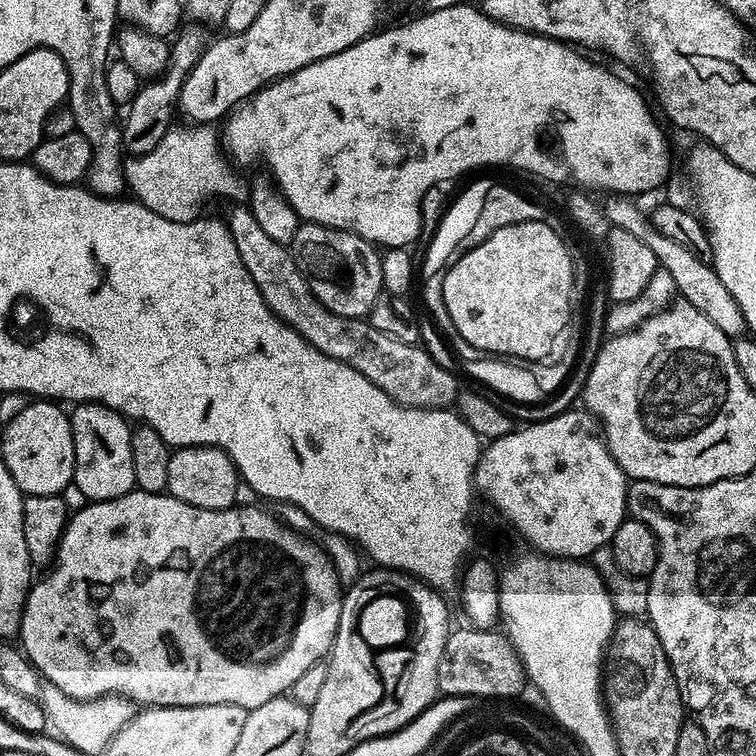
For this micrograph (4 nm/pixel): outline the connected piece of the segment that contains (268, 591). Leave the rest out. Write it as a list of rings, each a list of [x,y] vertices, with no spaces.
[[[133,490],[128,495],[121,498],[121,500],[110,500],[101,502],[88,502],[83,505],[85,508],[80,508],[71,513],[68,521],[68,526],[64,531],[64,535],[60,538],[58,545],[58,561],[60,565],[49,574],[45,580],[37,579],[33,583],[27,604],[24,605],[23,617],[21,621],[20,636],[24,638],[24,646],[22,645],[22,652],[24,656],[31,661],[33,667],[39,672],[40,676],[51,687],[62,690],[62,694],[66,694],[75,700],[98,700],[105,696],[115,696],[123,698],[136,706],[151,706],[153,708],[208,708],[216,707],[216,700],[232,700],[232,708],[242,708],[245,710],[260,710],[260,700],[265,700],[268,705],[273,703],[272,692],[276,692],[280,697],[285,695],[284,684],[288,684],[292,689],[299,685],[299,680],[307,674],[308,671],[313,671],[317,667],[312,660],[312,656],[318,657],[323,661],[325,657],[320,652],[320,648],[324,648],[331,653],[334,645],[328,641],[328,636],[338,636],[340,624],[342,621],[342,606],[340,610],[340,591],[342,585],[339,576],[336,575],[336,567],[332,565],[331,560],[328,559],[327,552],[316,548],[303,535],[293,532],[286,527],[275,515],[263,512],[260,508],[240,508],[241,506],[233,506],[227,508],[225,512],[215,512],[214,510],[202,510],[190,506],[186,502],[182,502],[178,498],[174,498],[170,494],[161,494],[158,492],[141,492]]]

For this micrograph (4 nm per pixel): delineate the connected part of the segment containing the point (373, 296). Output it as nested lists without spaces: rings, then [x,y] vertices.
[[[301,225],[297,232],[298,263],[309,278],[308,285],[333,315],[342,319],[365,319],[383,293],[381,255],[368,240],[351,232],[320,225]]]

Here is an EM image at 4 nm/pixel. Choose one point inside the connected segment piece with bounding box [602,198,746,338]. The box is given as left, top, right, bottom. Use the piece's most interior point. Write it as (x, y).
(696, 281)

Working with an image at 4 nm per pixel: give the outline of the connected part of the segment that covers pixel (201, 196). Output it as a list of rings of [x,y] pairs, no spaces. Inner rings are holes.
[[[196,126],[192,128],[172,128],[168,130],[161,144],[148,155],[133,155],[124,165],[124,176],[128,180],[128,188],[135,199],[145,204],[150,211],[169,220],[173,226],[188,226],[192,219],[211,202],[215,196],[224,196],[232,188],[232,176],[228,173],[229,161],[222,151],[222,140],[216,136],[215,127]]]

